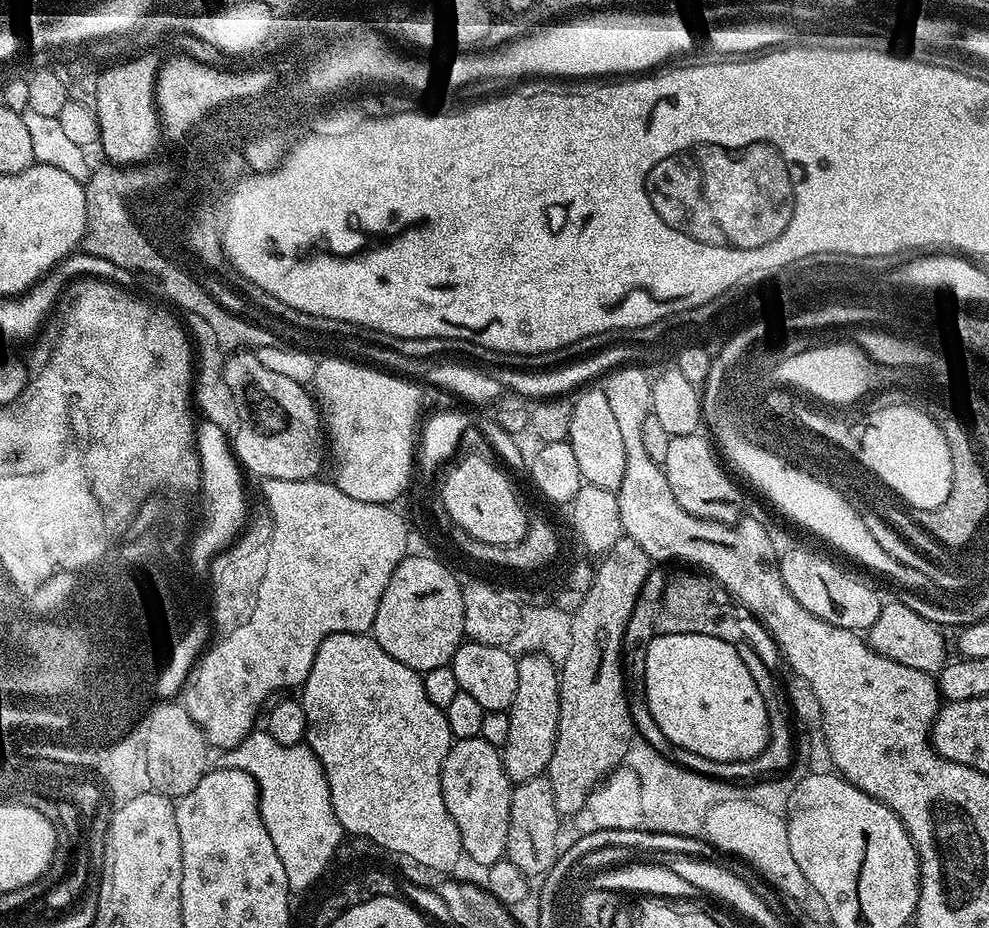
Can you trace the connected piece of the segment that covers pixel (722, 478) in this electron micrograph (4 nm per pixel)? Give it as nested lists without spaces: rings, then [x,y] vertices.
[[[691,432],[685,436],[673,436],[662,465],[670,490],[678,498],[678,506],[691,516],[703,520],[716,520],[719,524],[735,525],[741,519],[740,492],[736,484],[724,473],[722,465],[716,461],[717,449],[707,435]]]

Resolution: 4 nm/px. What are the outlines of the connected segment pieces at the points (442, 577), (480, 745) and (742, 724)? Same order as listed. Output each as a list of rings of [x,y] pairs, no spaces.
[[[432,554],[405,556],[394,570],[378,602],[378,614],[372,623],[371,635],[382,646],[382,650],[390,654],[390,658],[410,666],[418,673],[423,674],[448,664],[465,639],[461,581],[456,581],[455,574],[442,561],[435,560]]]
[[[475,736],[474,738],[466,738],[465,740],[456,740],[450,746],[450,750],[446,754],[446,758],[442,762],[442,798],[446,802],[446,810],[450,810],[450,818],[454,818],[454,826],[458,826],[458,834],[460,835],[460,841],[464,847],[463,855],[468,856],[476,864],[481,864],[481,869],[488,869],[491,864],[505,859],[508,851],[508,831],[510,830],[510,806],[512,805],[512,790],[514,782],[506,774],[504,769],[504,757],[501,749],[490,746],[490,742],[486,742],[481,736]]]
[[[671,632],[670,634],[656,634],[649,642],[649,649],[646,650],[645,668],[645,705],[646,710],[652,715],[652,720],[656,723],[656,728],[669,740],[672,748],[685,748],[702,758],[710,758],[714,762],[742,762],[752,760],[770,743],[768,734],[768,711],[764,705],[762,694],[750,678],[750,670],[746,666],[741,656],[741,649],[735,644],[726,642],[722,638],[710,638],[706,634],[682,634],[681,632]]]

